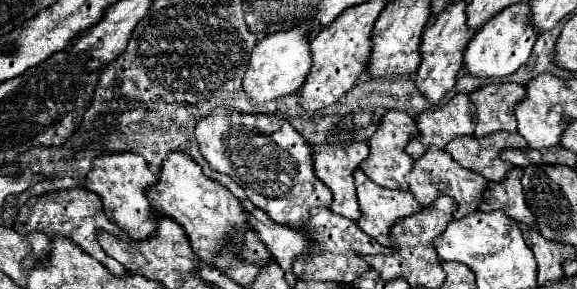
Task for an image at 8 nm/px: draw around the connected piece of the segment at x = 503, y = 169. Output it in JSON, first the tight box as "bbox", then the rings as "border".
{"bbox":[445,131,527,181],"border":[[[495,131],[485,137],[457,137],[445,145],[445,151],[463,167],[479,171],[489,181],[501,181],[511,165],[501,161],[501,149],[523,149],[527,141],[519,133]]]}

